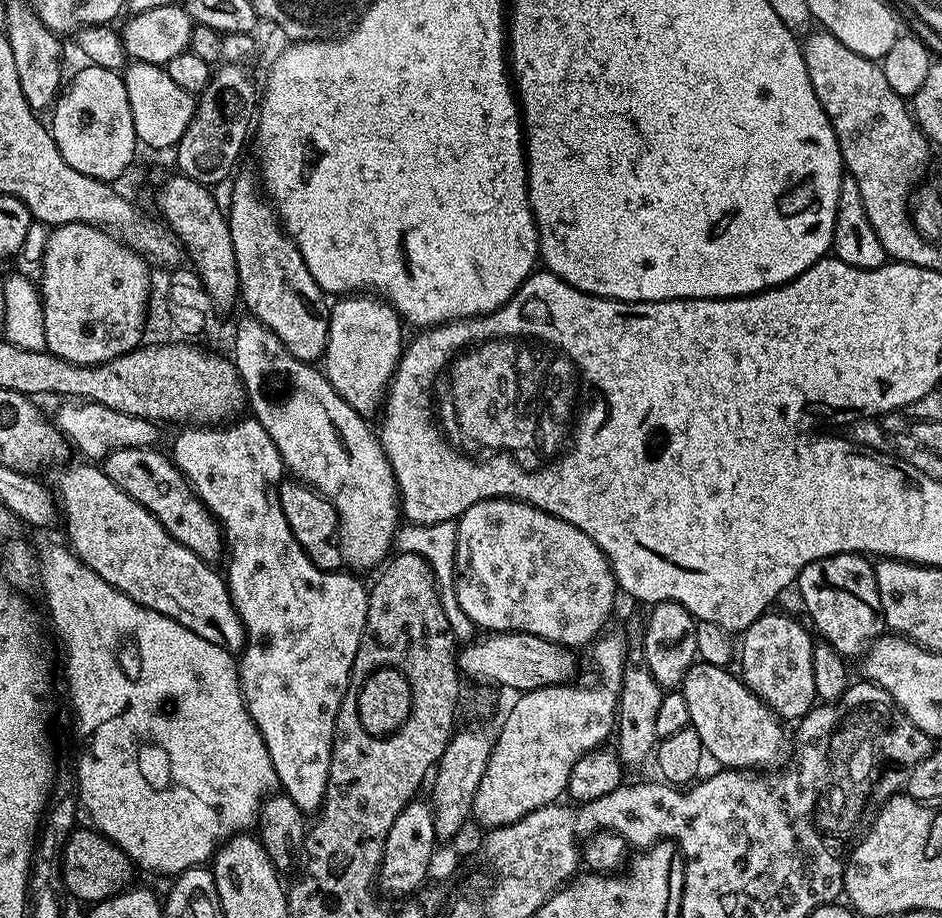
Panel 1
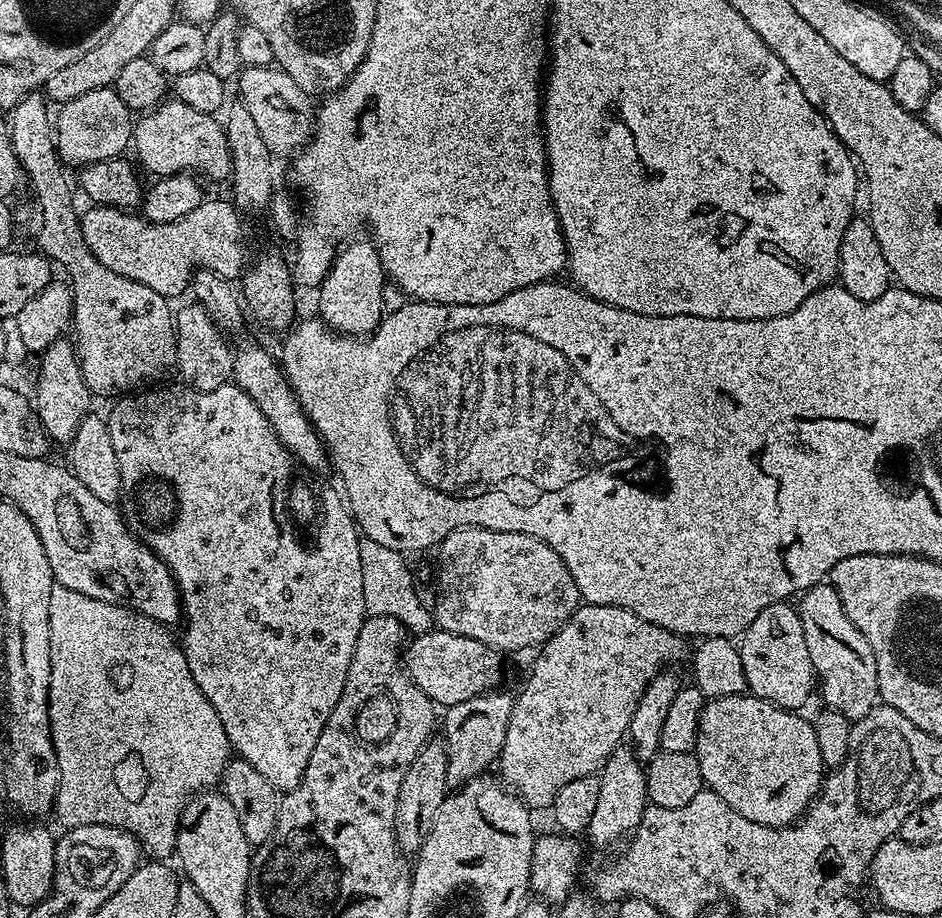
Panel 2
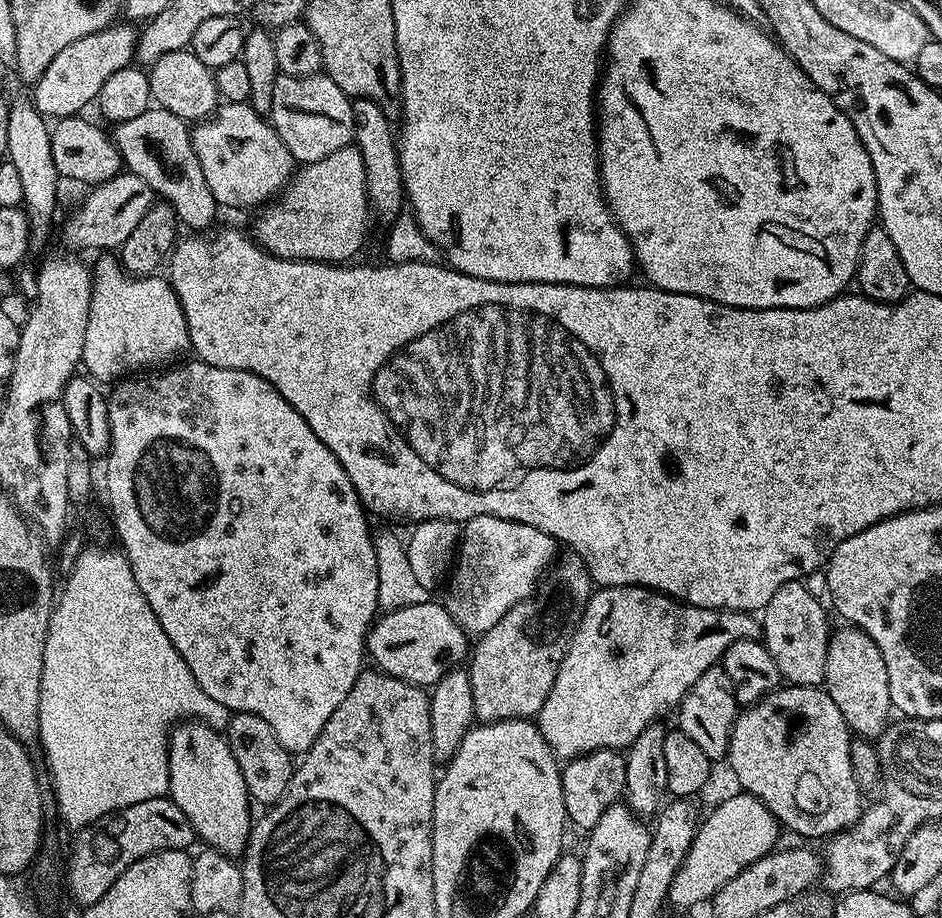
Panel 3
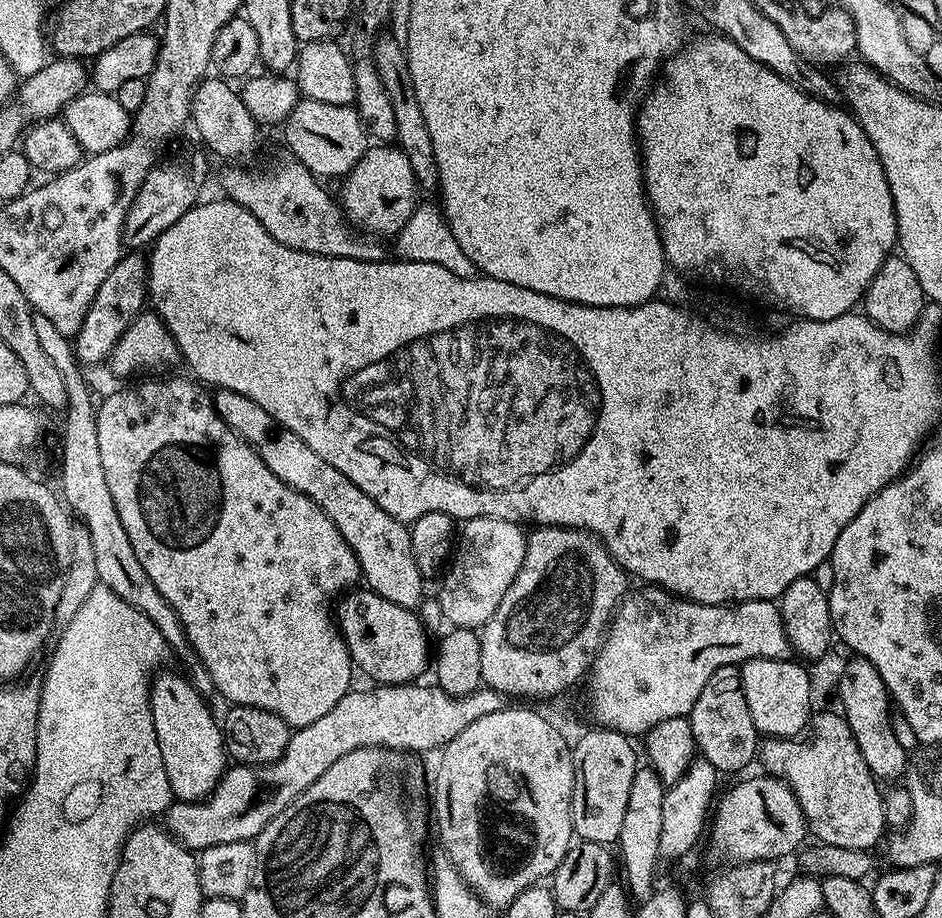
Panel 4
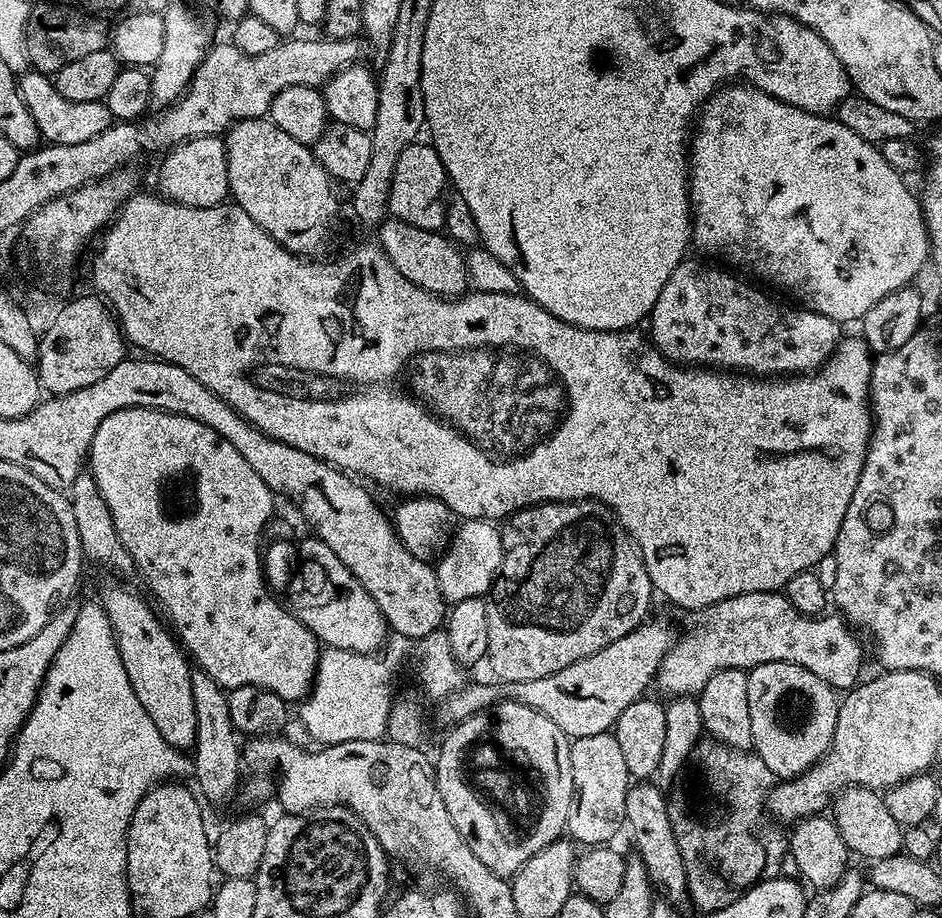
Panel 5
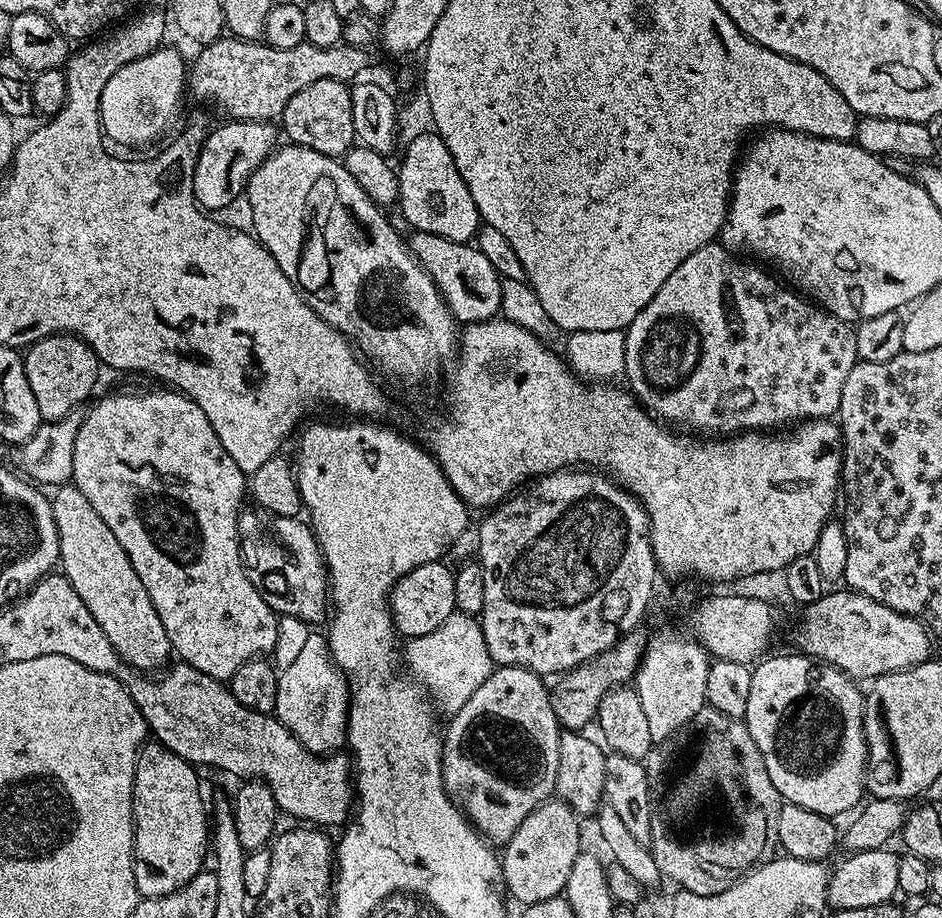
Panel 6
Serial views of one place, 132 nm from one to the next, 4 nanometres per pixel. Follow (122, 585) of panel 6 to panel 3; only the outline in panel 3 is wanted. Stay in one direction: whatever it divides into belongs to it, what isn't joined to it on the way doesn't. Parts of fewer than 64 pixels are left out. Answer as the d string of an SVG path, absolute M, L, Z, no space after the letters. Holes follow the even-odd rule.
M195 718L185 719L173 727L168 738L168 796L176 803L178 810L186 814L197 837L201 841L204 839L209 849L236 858L247 848L254 827L254 816L252 820L252 812L248 809L248 787L227 739L217 729Z

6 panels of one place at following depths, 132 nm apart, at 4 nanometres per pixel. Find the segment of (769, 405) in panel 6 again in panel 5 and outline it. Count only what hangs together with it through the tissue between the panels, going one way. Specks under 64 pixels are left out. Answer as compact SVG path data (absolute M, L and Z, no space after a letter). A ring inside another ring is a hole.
M685 258L672 271L666 286L662 286L662 294L658 294L658 302L654 302L650 313L650 339L666 359L681 366L711 366L733 374L779 378L817 371L832 357L832 351L842 339L841 321L831 320L826 318L826 314L812 312L792 302L783 304L782 301L767 296L763 287L720 268L711 268L708 264L699 264L692 258Z

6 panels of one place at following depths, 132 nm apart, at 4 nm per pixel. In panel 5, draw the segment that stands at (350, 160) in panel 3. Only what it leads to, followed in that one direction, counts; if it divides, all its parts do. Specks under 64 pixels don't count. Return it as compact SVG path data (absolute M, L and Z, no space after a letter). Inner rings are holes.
M417 142L406 146L398 158L398 164L394 166L394 178L390 182L390 196L388 198L389 213L395 219L402 222L410 222L410 226L418 226L422 230L431 232L443 229L444 184L449 183L444 164L438 158L435 148L428 142Z

